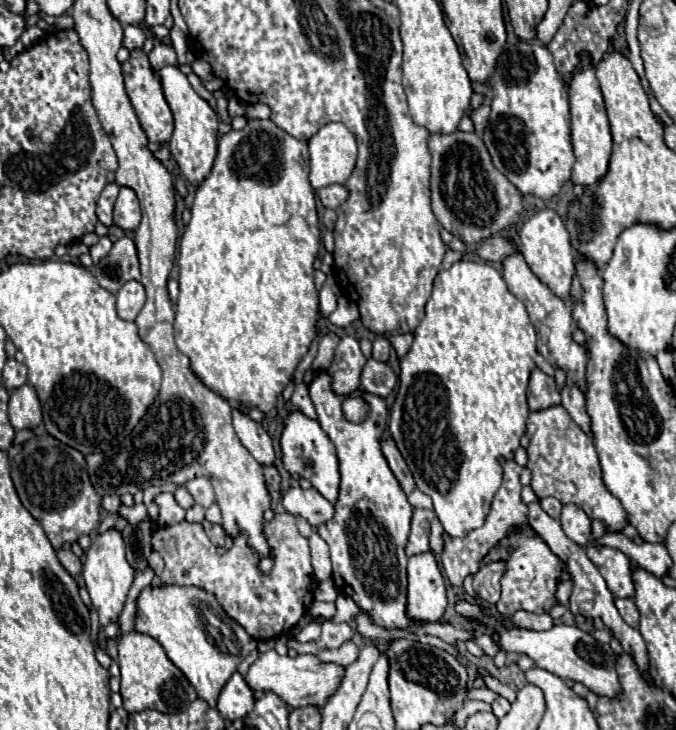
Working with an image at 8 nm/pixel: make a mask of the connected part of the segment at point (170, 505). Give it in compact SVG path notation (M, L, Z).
M159 493L153 499L159 507L159 525L169 527L175 523L181 523L185 519L185 509L175 501L173 493Z

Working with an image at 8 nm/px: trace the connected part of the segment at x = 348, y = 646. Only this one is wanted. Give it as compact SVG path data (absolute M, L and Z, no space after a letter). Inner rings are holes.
M347 641L347 643L343 643L339 649L319 651L317 657L319 657L321 661L333 661L333 663L339 663L339 665L347 667L347 665L351 665L351 663L359 657L359 649L357 649L357 645L355 645L353 641Z

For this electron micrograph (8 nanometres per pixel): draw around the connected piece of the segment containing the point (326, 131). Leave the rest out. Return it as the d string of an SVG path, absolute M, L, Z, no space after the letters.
M327 123L309 139L309 183L321 189L343 183L357 159L355 135L343 123Z

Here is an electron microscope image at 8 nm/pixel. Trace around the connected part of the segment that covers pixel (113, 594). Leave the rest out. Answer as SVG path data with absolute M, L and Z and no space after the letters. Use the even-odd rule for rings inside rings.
M109 529L101 535L95 537L91 549L85 553L85 563L83 563L83 579L87 585L87 591L91 595L93 607L97 609L99 615L99 629L109 625L111 621L119 619L123 611L123 603L127 597L127 591L135 579L135 571L131 565L127 565L125 559L125 549L123 549L123 539L121 533L115 529Z

